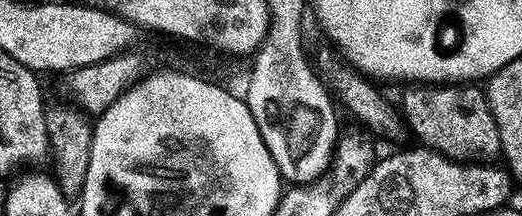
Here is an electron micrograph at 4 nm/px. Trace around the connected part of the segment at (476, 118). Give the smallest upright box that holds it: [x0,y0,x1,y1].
[400,83,501,160]

